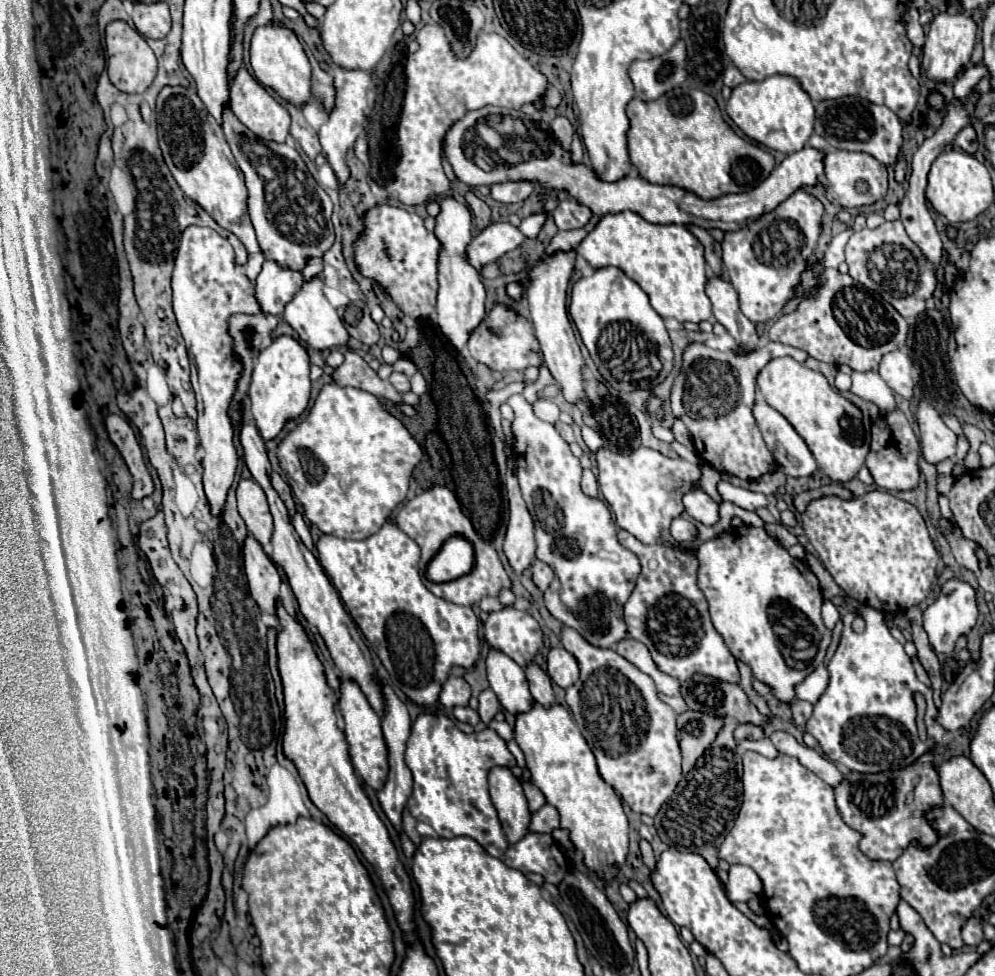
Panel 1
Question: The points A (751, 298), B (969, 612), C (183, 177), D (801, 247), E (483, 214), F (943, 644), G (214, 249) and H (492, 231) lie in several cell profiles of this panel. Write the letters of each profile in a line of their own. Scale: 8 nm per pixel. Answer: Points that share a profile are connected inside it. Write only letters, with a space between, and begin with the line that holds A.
A D
B F
C
E
G
H

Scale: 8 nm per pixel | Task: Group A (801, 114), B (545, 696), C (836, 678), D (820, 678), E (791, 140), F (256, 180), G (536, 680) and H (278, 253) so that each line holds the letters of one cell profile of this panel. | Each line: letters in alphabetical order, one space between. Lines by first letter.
A E
B G
C
D
F H

